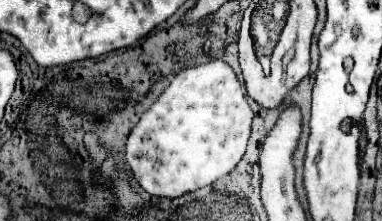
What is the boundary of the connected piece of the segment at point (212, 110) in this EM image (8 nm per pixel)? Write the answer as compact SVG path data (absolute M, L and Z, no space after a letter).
M214 60L182 70L142 114L126 142L126 162L138 184L158 198L180 198L230 174L246 152L252 108L232 68Z

